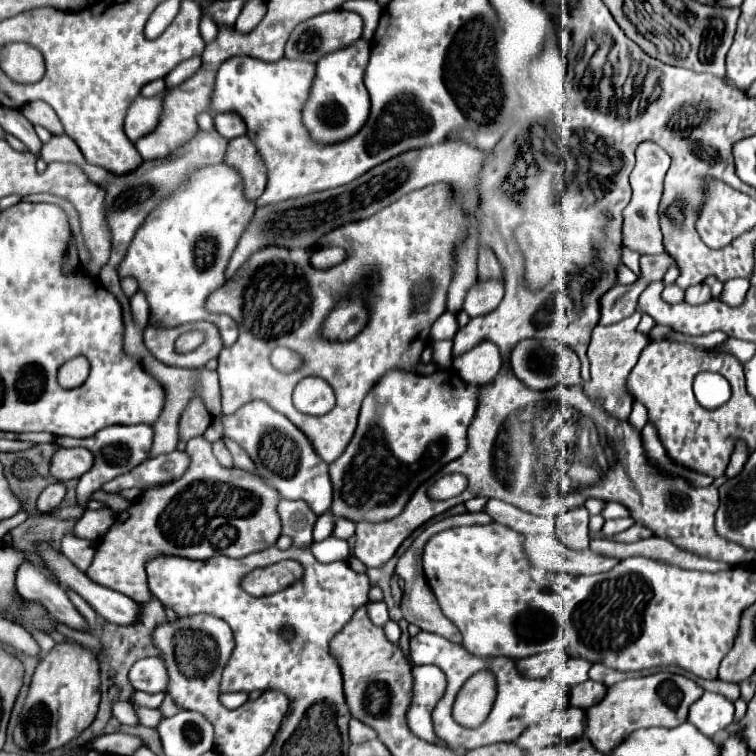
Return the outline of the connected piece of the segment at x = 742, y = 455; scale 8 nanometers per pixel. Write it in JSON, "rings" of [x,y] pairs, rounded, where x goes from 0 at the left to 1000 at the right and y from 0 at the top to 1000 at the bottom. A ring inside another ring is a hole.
{"rings":[[[974,586],[974,597],[968,599],[968,607],[966,607],[966,615],[963,615],[963,620],[960,620],[960,631],[963,634],[968,634],[968,631],[974,631],[979,623],[981,623],[981,618],[984,618],[984,612],[987,612],[987,594],[984,594],[984,586]]]}

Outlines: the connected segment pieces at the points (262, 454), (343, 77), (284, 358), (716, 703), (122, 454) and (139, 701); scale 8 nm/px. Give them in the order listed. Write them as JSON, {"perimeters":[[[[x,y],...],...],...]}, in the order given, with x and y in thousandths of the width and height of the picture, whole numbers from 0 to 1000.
{"perimeters":[[[[331,530],[307,549],[291,549],[296,578],[312,583],[336,610],[341,628],[370,649],[378,660],[399,660],[407,671],[423,681],[437,673],[439,639],[434,628],[434,612],[423,607],[410,581],[373,546],[362,544],[349,530]]],[[[479,52],[460,65],[447,65],[418,83],[418,102],[407,134],[402,136],[399,160],[413,187],[439,192],[468,181],[487,157],[489,131],[481,115],[481,94],[489,75],[489,60]]],[[[362,462],[360,480],[365,480],[368,488],[373,488],[373,491],[386,491],[386,488],[397,485],[397,472],[394,472],[394,467],[386,467],[384,462]]],[[[931,917],[910,943],[910,956],[921,959],[923,967],[934,975],[944,975],[950,967],[960,964],[968,951],[971,933],[950,917]]],[[[146,562],[146,565],[130,570],[122,578],[114,578],[114,581],[74,578],[74,589],[79,589],[79,591],[114,591],[116,597],[124,599],[122,620],[103,639],[103,665],[114,668],[116,657],[124,649],[130,649],[132,642],[138,642],[148,631],[156,631],[159,626],[167,626],[167,623],[177,620],[180,615],[185,615],[196,604],[196,597],[198,597],[198,589],[201,589],[201,578],[204,578],[204,573],[201,573],[198,562]]],[[[180,914],[180,917],[175,919],[175,930],[183,933],[183,935],[212,935],[214,927],[217,927],[217,917],[204,917],[204,919],[198,919],[198,917],[185,917],[185,914]]]]}

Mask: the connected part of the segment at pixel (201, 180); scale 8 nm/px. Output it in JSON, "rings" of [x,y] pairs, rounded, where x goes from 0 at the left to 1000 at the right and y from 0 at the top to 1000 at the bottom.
{"rings":[[[272,218],[249,231],[249,239],[217,261],[183,300],[156,364],[177,366],[193,390],[198,425],[212,435],[257,425],[278,425],[288,433],[296,459],[315,448],[315,430],[302,417],[270,411],[275,388],[296,374],[296,356],[320,308],[339,282],[339,271],[320,258],[317,231],[296,218]]]}

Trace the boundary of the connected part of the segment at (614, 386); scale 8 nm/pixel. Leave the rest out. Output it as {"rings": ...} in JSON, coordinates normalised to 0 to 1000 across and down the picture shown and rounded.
{"rings":[[[841,411],[836,419],[812,427],[812,430],[788,430],[783,438],[783,451],[780,451],[780,480],[783,480],[783,501],[772,507],[775,522],[794,536],[796,544],[810,549],[812,554],[817,552],[820,557],[828,557],[833,544],[836,544],[836,528],[831,525],[825,507],[833,493],[833,488],[841,483],[849,462],[854,459],[854,443],[844,440],[841,433],[847,427],[847,411]]]}

